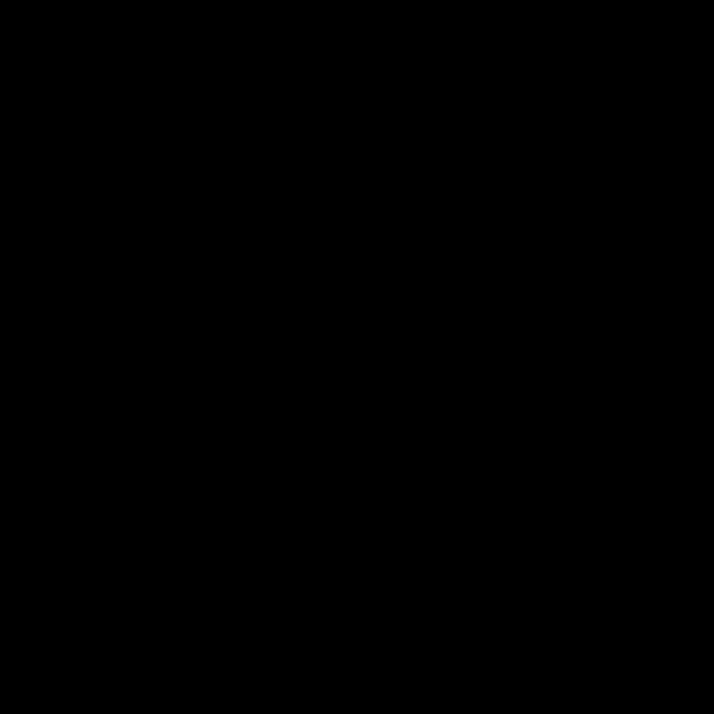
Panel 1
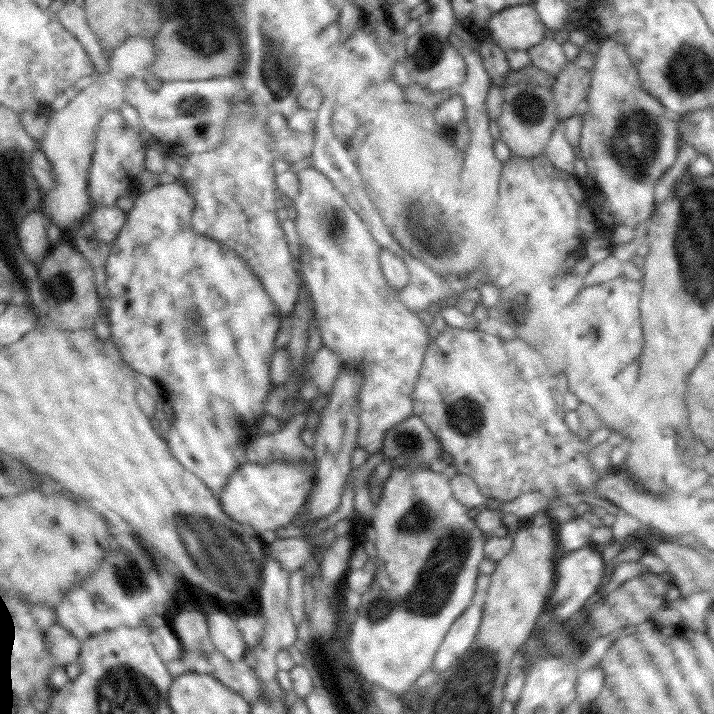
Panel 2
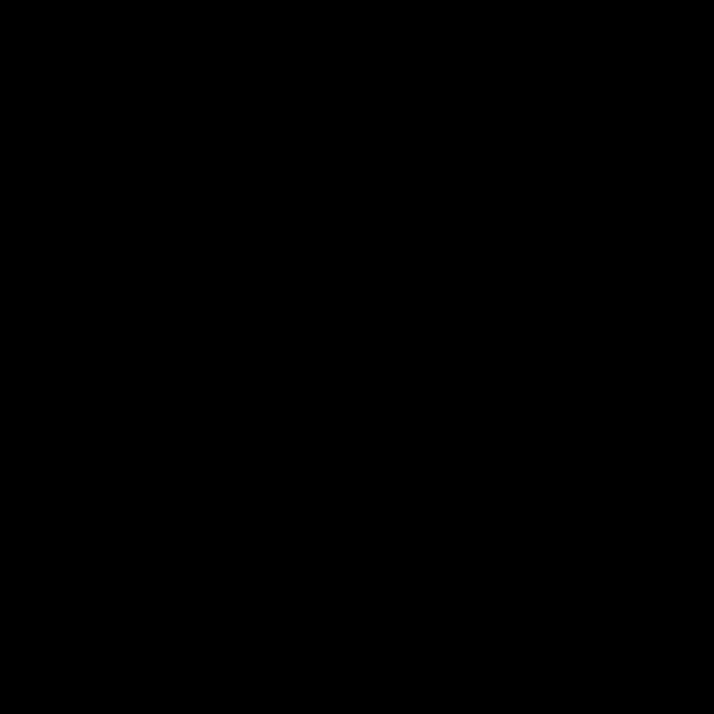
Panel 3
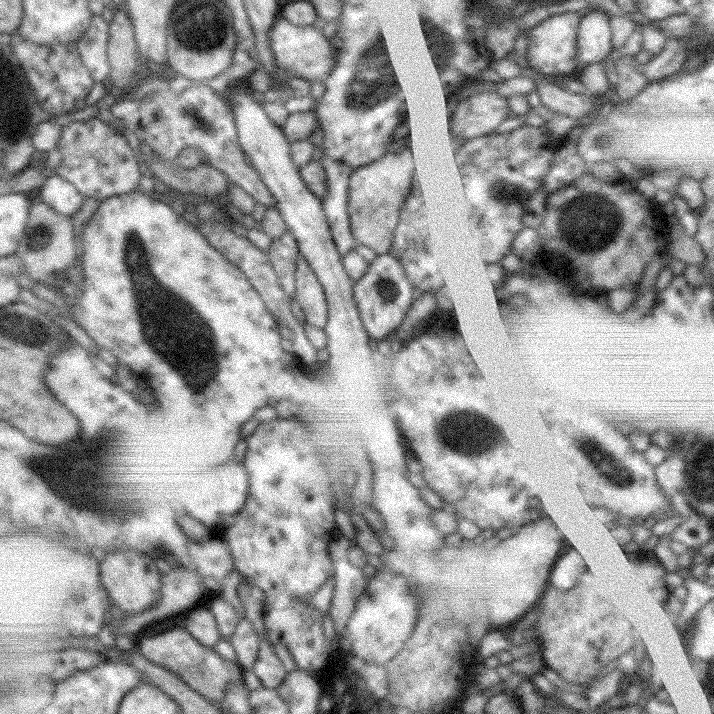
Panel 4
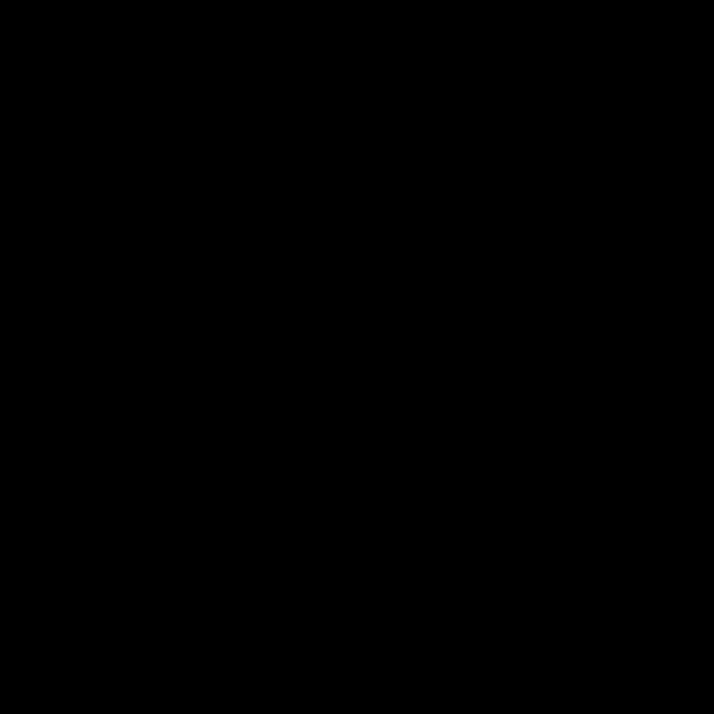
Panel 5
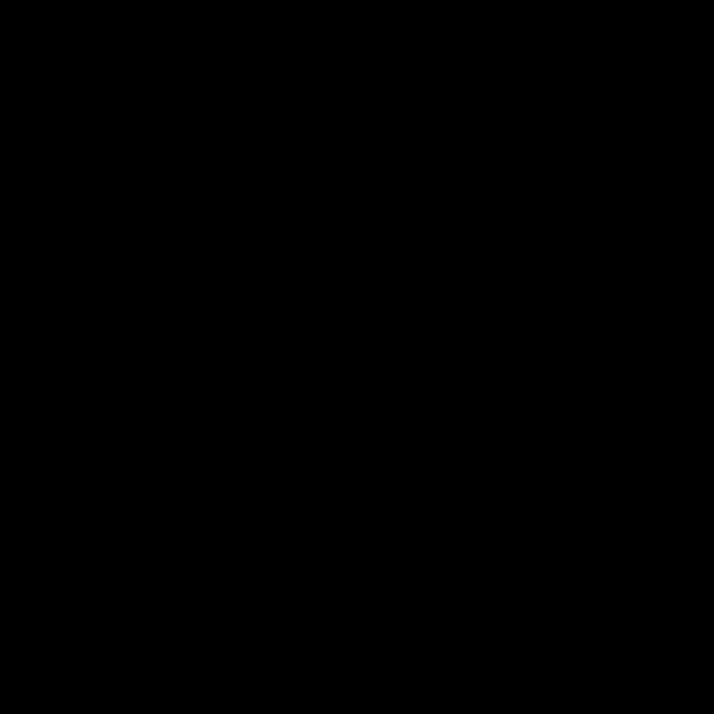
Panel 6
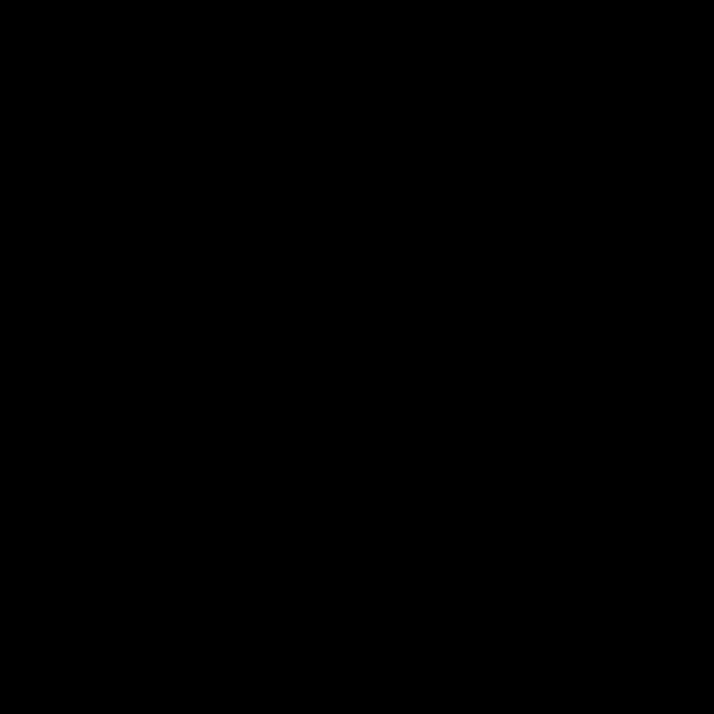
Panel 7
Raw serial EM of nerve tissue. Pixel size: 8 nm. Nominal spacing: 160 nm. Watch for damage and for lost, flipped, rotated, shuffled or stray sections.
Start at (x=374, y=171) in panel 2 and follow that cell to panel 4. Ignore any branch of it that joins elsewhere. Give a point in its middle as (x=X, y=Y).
(x=379, y=193)

